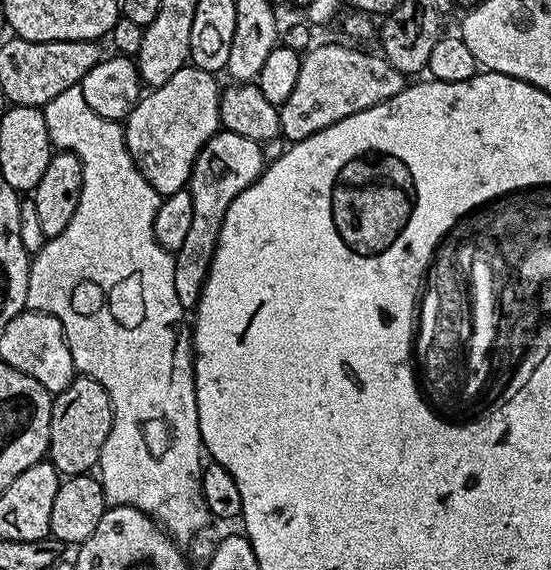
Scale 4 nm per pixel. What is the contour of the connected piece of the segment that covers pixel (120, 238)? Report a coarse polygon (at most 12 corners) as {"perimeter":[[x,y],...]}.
{"perimeter":[[80,87],[43,111],[83,194],[27,305],[111,398],[110,505],[211,524],[163,198]]}

